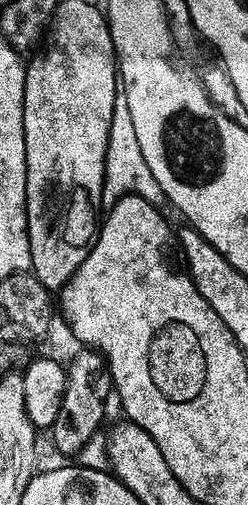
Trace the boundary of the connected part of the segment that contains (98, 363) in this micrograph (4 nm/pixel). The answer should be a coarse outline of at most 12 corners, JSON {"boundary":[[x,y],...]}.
{"boundary":[[83,349],[68,368],[51,429],[63,455],[98,436],[114,385],[103,355]]}

